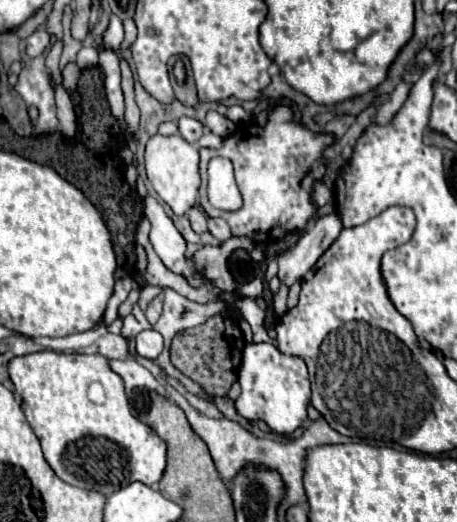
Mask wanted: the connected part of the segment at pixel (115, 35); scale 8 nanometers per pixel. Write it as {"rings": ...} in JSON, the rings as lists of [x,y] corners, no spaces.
{"rings":[[[110,16],[110,24],[102,36],[102,48],[118,48],[122,38],[124,38],[124,30],[122,30],[120,20],[116,16]]]}

